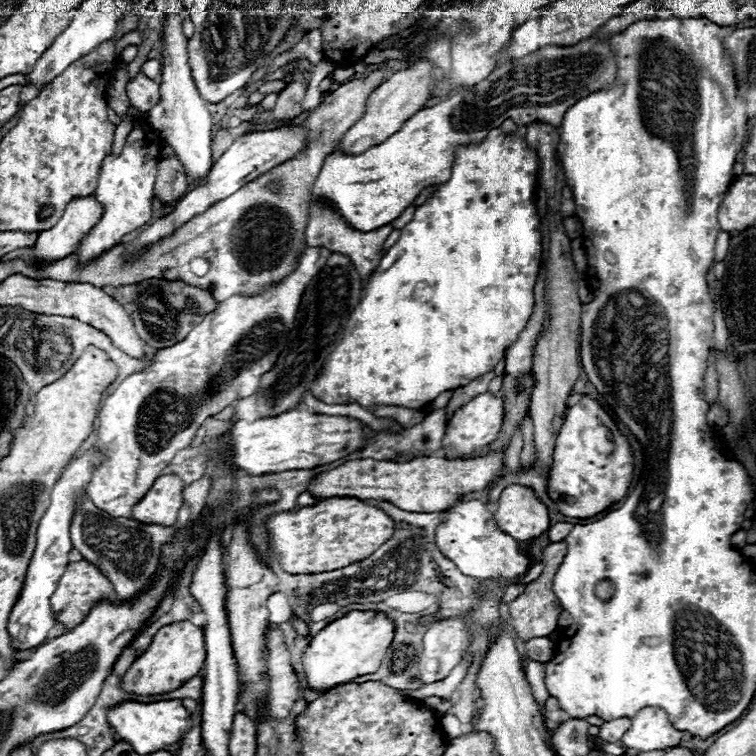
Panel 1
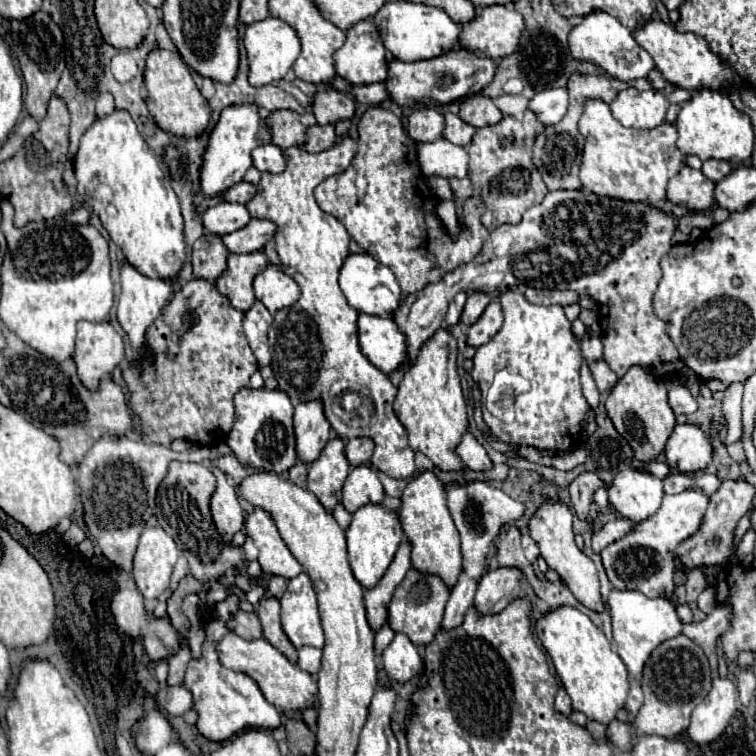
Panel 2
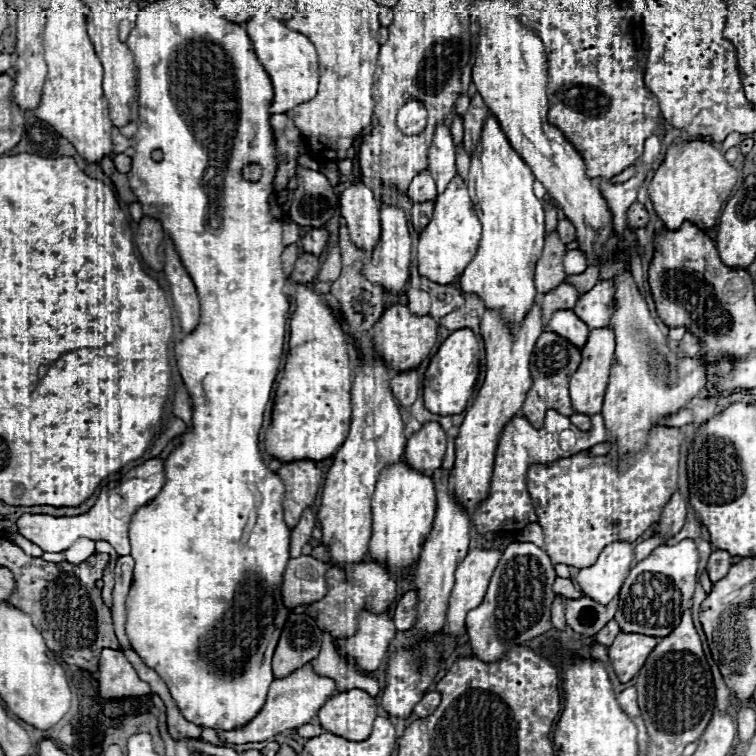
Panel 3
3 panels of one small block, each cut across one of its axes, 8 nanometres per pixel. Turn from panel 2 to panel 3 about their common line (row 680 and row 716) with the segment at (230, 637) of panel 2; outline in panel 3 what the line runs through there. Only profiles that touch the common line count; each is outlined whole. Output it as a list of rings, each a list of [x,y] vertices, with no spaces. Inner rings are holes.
[[[306,664],[298,670],[294,670],[286,678],[274,678],[270,684],[270,692],[266,698],[266,704],[262,710],[240,730],[230,730],[230,732],[218,732],[218,736],[224,742],[230,744],[246,744],[246,742],[262,742],[266,738],[272,738],[280,732],[286,732],[290,728],[298,728],[302,724],[308,724],[312,718],[316,718],[320,706],[334,694],[336,682],[324,676],[318,676],[312,668],[312,664]]]

